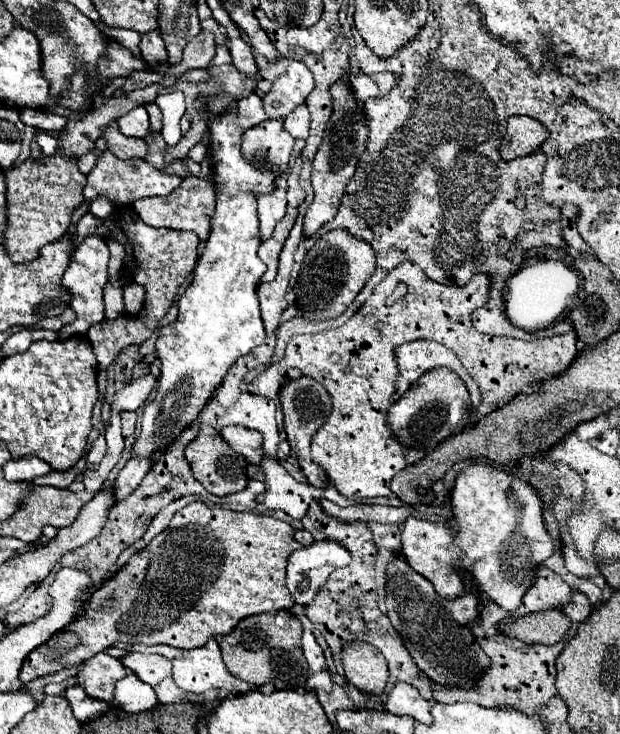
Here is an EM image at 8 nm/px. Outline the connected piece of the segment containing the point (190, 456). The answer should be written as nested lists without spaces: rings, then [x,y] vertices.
[[[201,424],[199,436],[185,448],[185,458],[191,464],[193,476],[205,486],[207,492],[215,496],[227,496],[231,492],[241,492],[243,488],[247,488],[247,460],[237,454],[227,442],[223,442],[213,426]]]

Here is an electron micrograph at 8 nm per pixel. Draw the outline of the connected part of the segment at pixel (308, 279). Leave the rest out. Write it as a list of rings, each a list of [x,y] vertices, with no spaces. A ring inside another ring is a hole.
[[[331,230],[317,238],[315,246],[307,252],[295,284],[295,304],[307,320],[329,320],[347,310],[347,306],[361,292],[365,282],[375,272],[375,250],[357,236],[343,230]]]

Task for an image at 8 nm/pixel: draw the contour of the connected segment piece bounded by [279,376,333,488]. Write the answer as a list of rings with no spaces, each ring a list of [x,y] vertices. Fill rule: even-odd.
[[[301,376],[297,380],[289,380],[281,386],[279,400],[283,406],[283,414],[285,414],[285,434],[287,434],[287,440],[291,444],[291,454],[297,458],[297,462],[299,462],[303,474],[307,476],[309,484],[313,484],[317,488],[329,486],[329,480],[327,480],[327,474],[323,472],[323,468],[319,468],[319,464],[309,460],[311,438],[327,422],[327,416],[331,414],[331,408],[333,408],[329,392],[319,382],[315,382],[313,378]]]

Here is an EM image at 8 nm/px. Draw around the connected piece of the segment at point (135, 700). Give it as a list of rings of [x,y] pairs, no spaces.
[[[129,672],[115,688],[115,704],[127,712],[143,712],[155,708],[159,700],[149,684],[143,684],[133,672]]]

